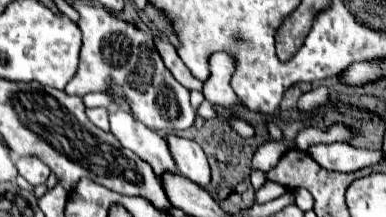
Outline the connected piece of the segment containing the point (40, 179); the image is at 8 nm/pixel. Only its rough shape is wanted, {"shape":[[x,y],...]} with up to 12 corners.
{"shape":[[20,157],[18,173],[32,185],[46,183],[50,169],[38,157]]}

